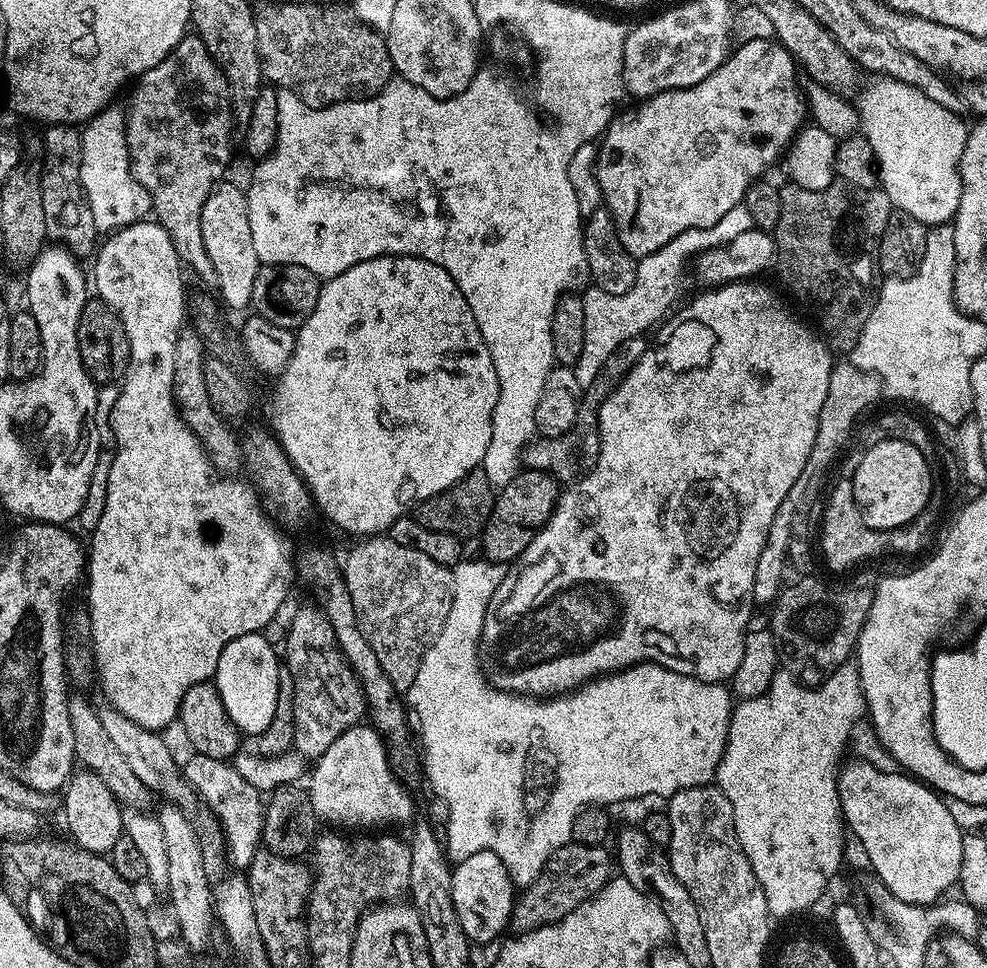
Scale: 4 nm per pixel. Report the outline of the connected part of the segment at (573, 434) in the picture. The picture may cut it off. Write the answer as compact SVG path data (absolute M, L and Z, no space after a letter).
M644 336L626 338L626 342L622 342L622 346L618 346L618 350L614 350L614 354L610 354L610 358L606 358L602 370L598 370L598 378L594 378L592 385L583 393L580 409L571 430L564 432L561 436L533 439L524 450L523 463L534 470L550 473L564 486L575 484L576 481L582 479L598 462L602 402L606 402L606 398L612 393L612 390L624 381L626 374L638 362L638 358L642 358L642 354L646 354L648 345L649 341Z

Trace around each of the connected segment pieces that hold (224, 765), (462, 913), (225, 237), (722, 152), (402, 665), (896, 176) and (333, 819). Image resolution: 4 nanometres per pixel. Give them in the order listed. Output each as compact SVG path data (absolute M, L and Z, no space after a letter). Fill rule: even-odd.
M199 754L189 757L182 764L184 779L196 793L199 803L203 807L205 804L208 807L205 809L220 823L220 830L224 833L223 847L226 849L226 856L228 852L229 862L240 870L247 870L254 854L262 848L265 806L262 792L246 782L232 762Z
M479 852L478 854L470 854L470 858L466 858L465 860L459 861L452 869L452 897L454 898L454 914L458 918L458 922L462 926L462 930L466 934L466 938L473 945L476 944L488 944L491 940L499 941L501 937L505 935L504 931L509 931L510 921L512 918L512 905L514 903L514 891L512 892L512 887L514 887L514 881L512 879L512 875L508 873L506 870L506 866L502 862L502 858L498 858L498 854L494 854L493 852Z
M221 182L212 189L211 194L206 198L206 206L202 206L202 242L206 244L206 254L210 256L210 262L214 264L214 274L216 275L215 285L220 288L219 299L223 307L245 308L252 302L254 294L254 278L260 269L260 259L254 250L254 238L250 234L250 218L248 217L248 198L243 187L236 184Z
M775 39L746 40L739 46L710 78L689 88L659 92L639 101L633 112L613 116L599 141L596 174L603 207L612 215L618 242L633 258L654 254L666 242L691 233L691 228L714 227L722 214L744 203L750 185L787 153L792 139L805 127L806 96L796 85L798 65L791 54Z
M388 534L364 538L357 544L360 545L342 560L346 590L354 602L354 614L360 629L366 634L366 642L370 642L374 654L378 654L378 662L382 670L386 670L386 678L390 678L397 693L404 694L418 675L418 666L426 650L434 642L438 630L442 630L446 614L450 614L452 573L446 566L433 562L426 554L409 550L407 546L398 546L398 542L394 542Z
M888 76L869 81L868 85L863 85L864 93L863 88L859 93L858 111L860 132L870 142L876 155L879 187L887 194L893 209L910 214L910 218L918 218L918 222L929 226L949 223L955 217L962 194L960 159L966 146L969 125L963 124L953 109L930 102L926 94L914 86L906 86L906 82L891 80Z
M367 723L354 725L350 730L346 730L346 734L342 734L342 738L337 738L330 750L326 750L326 754L319 756L311 765L310 778L311 774L312 781L306 784L306 791L312 799L316 815L323 823L325 820L328 824L337 824L340 827L337 829L384 830L387 829L384 828L387 824L404 824L412 816L412 796L407 792L409 789L405 781L390 767L390 752L386 741Z

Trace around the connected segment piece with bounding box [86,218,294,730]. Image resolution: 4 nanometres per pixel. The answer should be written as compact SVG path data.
M145 218L140 220L137 224L131 224L125 228L120 228L116 232L111 233L107 237L108 240L99 245L98 251L95 253L94 261L96 260L96 284L94 280L94 292L99 299L103 300L105 304L110 305L112 309L118 314L118 318L124 324L126 330L126 338L130 342L130 358L128 359L128 368L123 374L122 383L119 385L119 392L117 394L117 402L114 404L110 429L112 428L112 436L116 439L116 448L112 452L113 466L110 468L110 478L107 483L107 491L105 498L105 509L102 510L102 518L98 521L98 526L90 533L90 543L86 548L86 588L88 584L88 602L86 602L86 609L90 616L90 626L93 627L93 654L96 657L96 670L98 673L98 684L101 688L104 687L104 696L111 707L116 708L126 718L130 718L130 722L134 722L138 726L147 728L149 730L164 730L168 723L175 721L180 714L180 703L186 694L186 690L190 690L190 686L195 684L202 684L211 681L216 675L216 667L218 666L218 658L222 654L222 650L234 638L238 638L242 634L250 634L251 632L264 632L267 629L267 624L275 618L280 612L280 607L284 604L284 599L288 596L288 591L292 588L292 580L294 584L294 556L293 553L288 553L288 548L284 545L284 540L280 537L281 529L278 527L275 520L268 515L264 510L263 503L260 499L260 493L256 491L255 487L247 479L232 480L231 475L220 475L217 469L213 468L212 460L204 452L204 448L200 445L200 440L192 433L190 426L186 426L186 422L180 416L180 410L176 403L176 394L174 391L174 346L178 342L182 329L186 324L186 291L184 292L184 276L182 265L178 254L174 250L174 242L170 242L170 234L166 234L166 230L159 222L152 218Z

